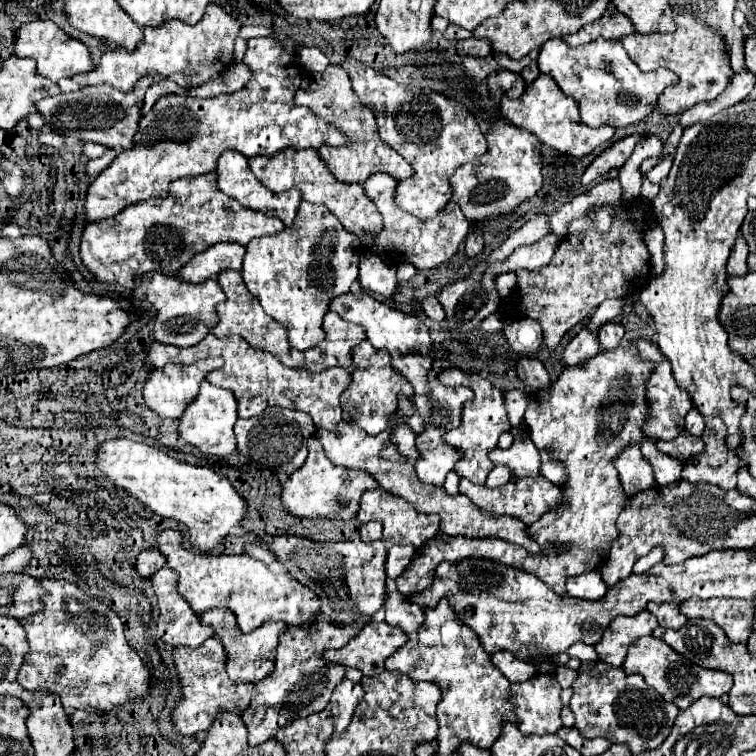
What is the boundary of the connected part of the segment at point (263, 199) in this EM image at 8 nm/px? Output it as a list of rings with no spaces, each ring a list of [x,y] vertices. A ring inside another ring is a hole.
[[[227,150],[225,154],[221,154],[219,162],[217,162],[217,186],[223,190],[223,194],[227,194],[229,198],[241,202],[245,208],[251,208],[251,210],[259,210],[263,214],[273,214],[275,218],[279,218],[285,226],[291,226],[293,220],[295,220],[295,214],[297,214],[297,208],[299,208],[299,202],[301,202],[301,194],[299,190],[287,190],[287,192],[281,192],[281,194],[275,194],[271,190],[267,190],[255,176],[253,172],[249,170],[249,164],[247,164],[247,158],[235,150]]]

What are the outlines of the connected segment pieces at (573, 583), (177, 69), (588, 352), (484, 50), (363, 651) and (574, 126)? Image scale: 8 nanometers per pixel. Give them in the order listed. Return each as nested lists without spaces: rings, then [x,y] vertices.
[[[591,570],[591,572],[585,572],[581,576],[567,578],[565,590],[573,598],[597,600],[597,598],[603,598],[607,586],[605,586],[605,582],[601,582],[601,574],[595,572],[595,570]]]
[[[209,4],[203,18],[195,26],[181,20],[165,20],[157,28],[145,28],[145,38],[135,46],[133,52],[127,52],[123,46],[117,46],[117,50],[107,50],[91,72],[73,76],[73,80],[81,86],[109,84],[115,90],[129,92],[143,74],[155,72],[171,78],[183,88],[199,86],[211,76],[219,76],[219,72],[231,62],[237,32],[239,22],[229,16],[221,6]]]
[[[583,328],[571,342],[569,346],[565,348],[565,352],[561,354],[561,362],[563,366],[575,366],[575,364],[583,364],[585,360],[593,358],[597,352],[601,350],[599,342],[597,342],[597,336],[589,330],[589,328]]]
[[[467,38],[467,40],[457,42],[457,52],[473,54],[473,56],[487,56],[487,54],[491,54],[491,46],[483,38]]]
[[[371,620],[343,648],[327,650],[325,662],[357,668],[363,676],[373,676],[385,668],[385,660],[405,646],[405,642],[407,636],[399,628],[393,628],[387,622]]]
[[[541,74],[537,80],[533,80],[525,88],[525,94],[521,98],[505,98],[505,94],[503,94],[501,114],[513,126],[535,134],[543,144],[547,144],[559,152],[571,154],[575,158],[583,158],[583,156],[591,154],[595,148],[599,148],[603,142],[611,140],[611,136],[615,134],[615,128],[611,128],[611,126],[591,128],[585,122],[581,122],[577,102],[573,102],[573,98],[563,94],[561,88],[553,82],[553,78],[549,78],[545,74]]]

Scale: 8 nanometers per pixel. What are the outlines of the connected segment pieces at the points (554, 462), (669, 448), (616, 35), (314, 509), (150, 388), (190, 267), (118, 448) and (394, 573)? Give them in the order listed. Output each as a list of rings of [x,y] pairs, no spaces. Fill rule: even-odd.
[[[545,450],[541,452],[541,458],[543,458],[541,476],[547,478],[547,480],[551,480],[557,486],[563,486],[565,478],[569,478],[569,476],[565,474],[565,466],[561,466],[561,460],[553,458],[553,454],[545,454]]]
[[[681,432],[675,440],[659,442],[657,448],[667,456],[673,456],[673,458],[679,458],[679,460],[687,460],[693,454],[703,450],[703,440],[701,438],[693,438],[689,432]]]
[[[611,4],[595,24],[583,26],[575,36],[565,38],[565,42],[577,46],[577,44],[587,44],[599,36],[603,36],[605,40],[619,40],[627,34],[633,34],[633,24],[629,22],[629,18],[619,14],[619,10]]]
[[[309,438],[309,456],[305,464],[281,482],[281,506],[287,514],[297,518],[331,518],[331,520],[351,520],[359,510],[359,500],[365,490],[375,488],[377,482],[363,470],[349,470],[333,464],[317,438]]]
[[[207,358],[207,360],[197,360],[189,366],[181,366],[181,364],[169,364],[163,368],[157,368],[149,374],[147,382],[145,382],[145,390],[143,390],[143,400],[145,404],[159,414],[161,418],[181,418],[181,414],[185,412],[185,406],[189,406],[189,402],[193,402],[193,398],[197,396],[199,390],[199,382],[205,378],[207,372],[217,370],[223,366],[221,358]]]
[[[221,242],[209,250],[195,254],[181,270],[177,270],[177,280],[181,282],[205,282],[205,278],[215,278],[221,270],[241,270],[245,256],[245,246],[235,242]]]
[[[115,438],[103,442],[95,452],[95,466],[117,488],[123,488],[135,500],[143,502],[155,514],[173,518],[189,528],[189,544],[203,552],[211,552],[227,536],[229,528],[245,516],[245,502],[229,484],[207,466],[187,464],[171,458],[157,446]]]
[[[405,544],[405,546],[389,546],[387,548],[387,576],[389,578],[399,578],[405,572],[405,566],[409,566],[409,562],[413,560],[415,548]]]

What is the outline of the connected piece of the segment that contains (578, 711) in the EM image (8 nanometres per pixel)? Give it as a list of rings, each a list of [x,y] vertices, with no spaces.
[[[585,662],[579,668],[579,678],[573,682],[573,696],[569,702],[577,722],[575,728],[585,738],[603,736],[613,744],[625,744],[631,754],[657,748],[671,732],[679,708],[665,702],[641,676],[623,674],[605,662]]]

